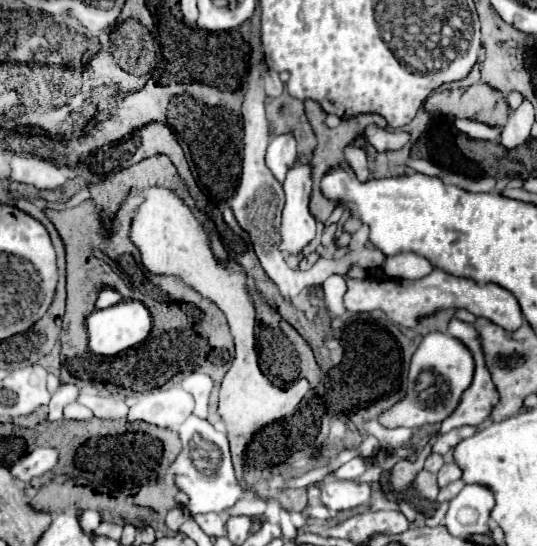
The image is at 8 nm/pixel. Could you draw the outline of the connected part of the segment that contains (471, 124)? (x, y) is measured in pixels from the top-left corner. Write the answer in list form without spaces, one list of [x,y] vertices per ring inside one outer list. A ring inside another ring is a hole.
[[[456,120],[454,124],[456,124],[456,128],[460,132],[464,132],[472,140],[492,140],[492,142],[498,142],[500,134],[502,134],[502,128],[488,126],[488,124],[476,122],[476,120]]]

